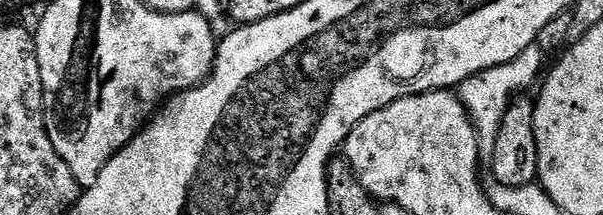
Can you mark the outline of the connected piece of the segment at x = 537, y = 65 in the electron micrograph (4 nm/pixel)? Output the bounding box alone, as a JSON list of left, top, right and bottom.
[459,44,547,154]

